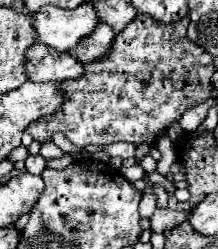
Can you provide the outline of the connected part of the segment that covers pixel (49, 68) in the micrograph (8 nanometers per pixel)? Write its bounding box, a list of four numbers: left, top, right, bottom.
[24,44,84,82]

